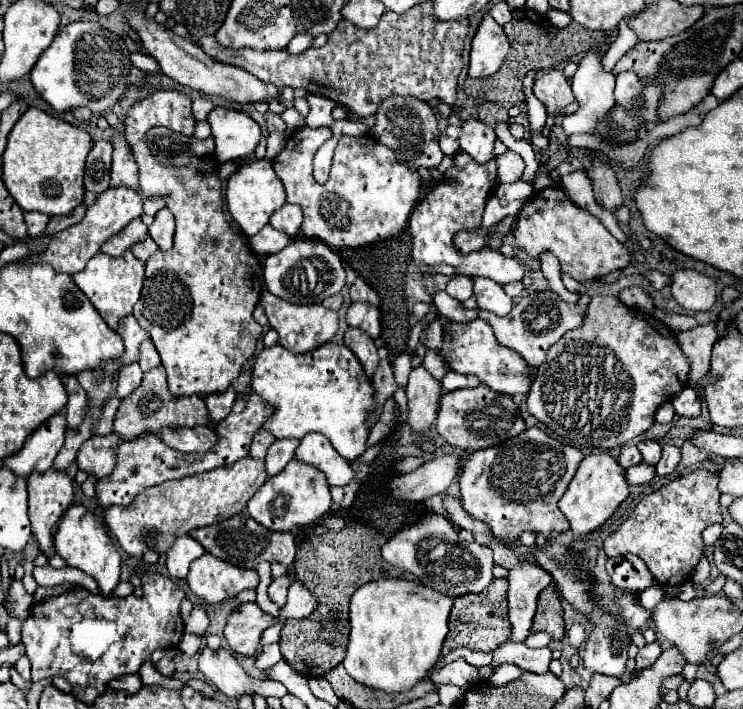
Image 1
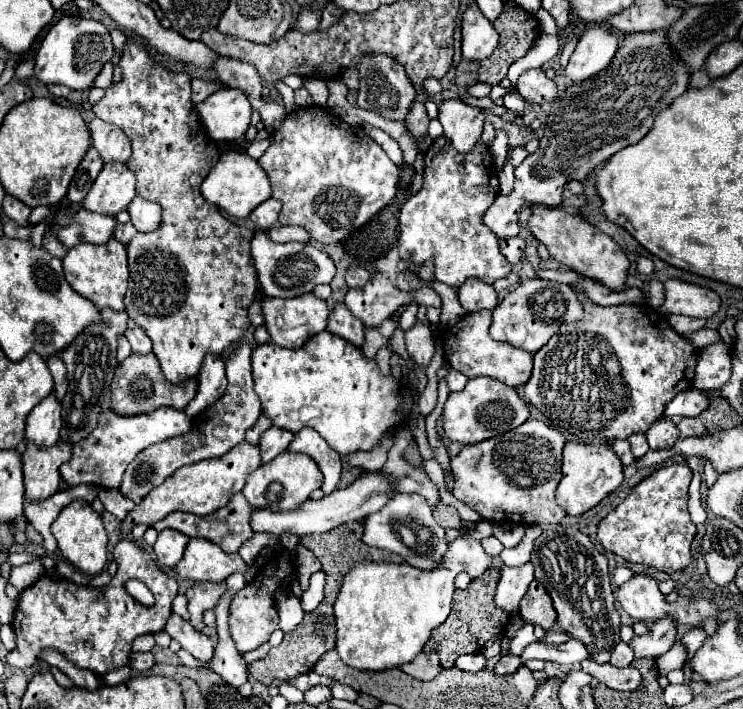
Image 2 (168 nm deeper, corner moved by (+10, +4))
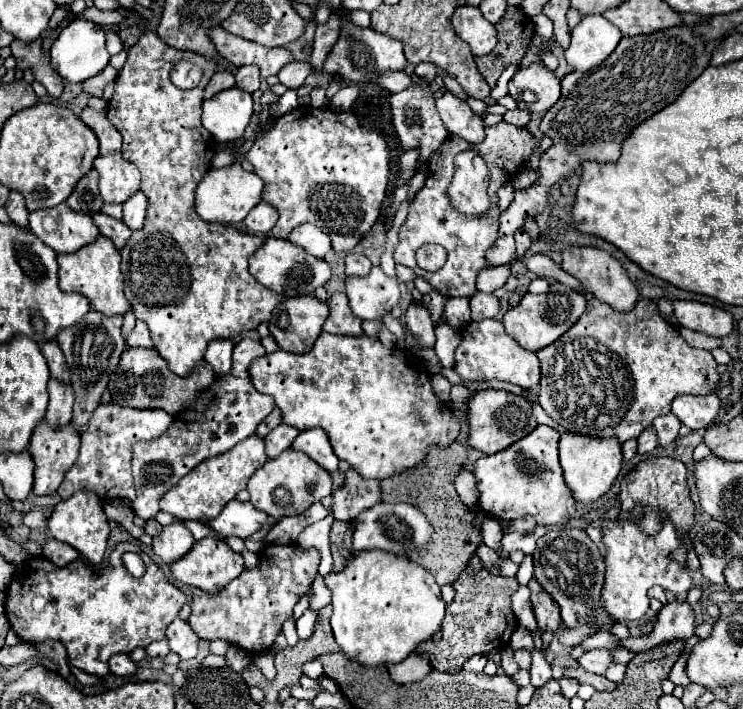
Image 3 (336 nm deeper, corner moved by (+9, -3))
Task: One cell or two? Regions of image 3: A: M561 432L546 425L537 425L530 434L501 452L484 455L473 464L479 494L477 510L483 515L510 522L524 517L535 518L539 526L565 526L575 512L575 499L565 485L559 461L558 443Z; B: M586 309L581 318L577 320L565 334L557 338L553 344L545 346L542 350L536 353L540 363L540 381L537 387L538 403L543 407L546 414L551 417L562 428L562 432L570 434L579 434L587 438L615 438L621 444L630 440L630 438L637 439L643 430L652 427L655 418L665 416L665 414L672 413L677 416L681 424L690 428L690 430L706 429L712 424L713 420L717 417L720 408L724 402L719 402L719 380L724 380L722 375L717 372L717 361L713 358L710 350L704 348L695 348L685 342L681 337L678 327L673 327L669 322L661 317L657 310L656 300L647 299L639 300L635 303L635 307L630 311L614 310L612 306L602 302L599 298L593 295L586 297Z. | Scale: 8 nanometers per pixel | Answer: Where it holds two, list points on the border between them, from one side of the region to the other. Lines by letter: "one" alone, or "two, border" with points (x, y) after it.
A: one
B: two, border (718, 390), (712, 390), (704, 394), (679, 395), (670, 404), (671, 412)

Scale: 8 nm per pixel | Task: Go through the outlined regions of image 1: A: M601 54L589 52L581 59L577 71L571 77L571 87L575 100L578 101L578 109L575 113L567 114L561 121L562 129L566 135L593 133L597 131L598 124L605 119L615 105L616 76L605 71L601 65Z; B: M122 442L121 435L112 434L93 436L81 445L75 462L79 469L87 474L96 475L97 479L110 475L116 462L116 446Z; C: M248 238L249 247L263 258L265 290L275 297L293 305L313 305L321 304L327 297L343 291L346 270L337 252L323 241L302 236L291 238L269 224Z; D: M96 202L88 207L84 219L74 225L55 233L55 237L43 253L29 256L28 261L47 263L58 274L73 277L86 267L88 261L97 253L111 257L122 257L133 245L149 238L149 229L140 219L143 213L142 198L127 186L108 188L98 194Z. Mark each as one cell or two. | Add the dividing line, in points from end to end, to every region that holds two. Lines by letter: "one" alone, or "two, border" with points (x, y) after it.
A: one
B: one
C: two, border (291, 238), (280, 250), (267, 254), (263, 258)
D: two, border (139, 217), (130, 220), (101, 247), (101, 251)

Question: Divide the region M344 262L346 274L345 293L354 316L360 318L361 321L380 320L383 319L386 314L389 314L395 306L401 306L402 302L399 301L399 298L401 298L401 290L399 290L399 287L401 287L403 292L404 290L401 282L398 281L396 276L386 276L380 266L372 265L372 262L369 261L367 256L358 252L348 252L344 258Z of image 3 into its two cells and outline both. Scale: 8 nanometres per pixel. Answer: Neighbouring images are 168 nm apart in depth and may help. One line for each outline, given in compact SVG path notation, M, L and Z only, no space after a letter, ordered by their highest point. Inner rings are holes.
M348 252L344 258L346 277L363 277L369 274L372 262L367 256L358 252Z
M372 265L367 276L346 277L345 287L345 293L353 315L360 318L361 321L383 319L395 306L401 306L402 304L399 301L399 298L401 298L399 287L404 292L401 282L398 281L396 276L386 276L380 266Z

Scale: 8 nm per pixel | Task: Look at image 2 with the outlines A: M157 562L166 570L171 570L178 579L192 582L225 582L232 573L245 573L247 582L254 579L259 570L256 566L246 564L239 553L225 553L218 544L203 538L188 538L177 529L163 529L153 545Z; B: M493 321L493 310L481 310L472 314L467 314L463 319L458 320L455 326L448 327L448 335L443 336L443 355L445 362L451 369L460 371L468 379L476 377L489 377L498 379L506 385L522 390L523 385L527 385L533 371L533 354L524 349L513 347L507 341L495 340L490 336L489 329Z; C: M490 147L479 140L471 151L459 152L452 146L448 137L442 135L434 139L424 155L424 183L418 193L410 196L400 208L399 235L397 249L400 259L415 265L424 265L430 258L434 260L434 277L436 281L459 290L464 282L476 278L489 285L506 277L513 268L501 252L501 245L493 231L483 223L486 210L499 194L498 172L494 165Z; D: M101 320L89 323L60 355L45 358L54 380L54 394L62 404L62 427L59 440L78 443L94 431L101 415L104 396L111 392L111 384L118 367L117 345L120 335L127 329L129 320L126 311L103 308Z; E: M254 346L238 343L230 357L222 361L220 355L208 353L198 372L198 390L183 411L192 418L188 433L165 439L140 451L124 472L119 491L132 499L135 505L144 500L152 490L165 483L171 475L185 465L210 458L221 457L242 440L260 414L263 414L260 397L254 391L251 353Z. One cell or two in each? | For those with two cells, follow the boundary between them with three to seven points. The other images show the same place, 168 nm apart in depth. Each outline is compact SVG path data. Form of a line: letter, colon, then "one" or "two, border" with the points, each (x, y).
A: two, border (190, 538), (183, 554), (171, 570)
B: one
C: one
D: two, border (60, 356), (66, 370), (67, 379), (67, 389), (61, 400)
E: two, border (225, 361), (225, 390), (213, 403), (201, 410), (192, 419)

